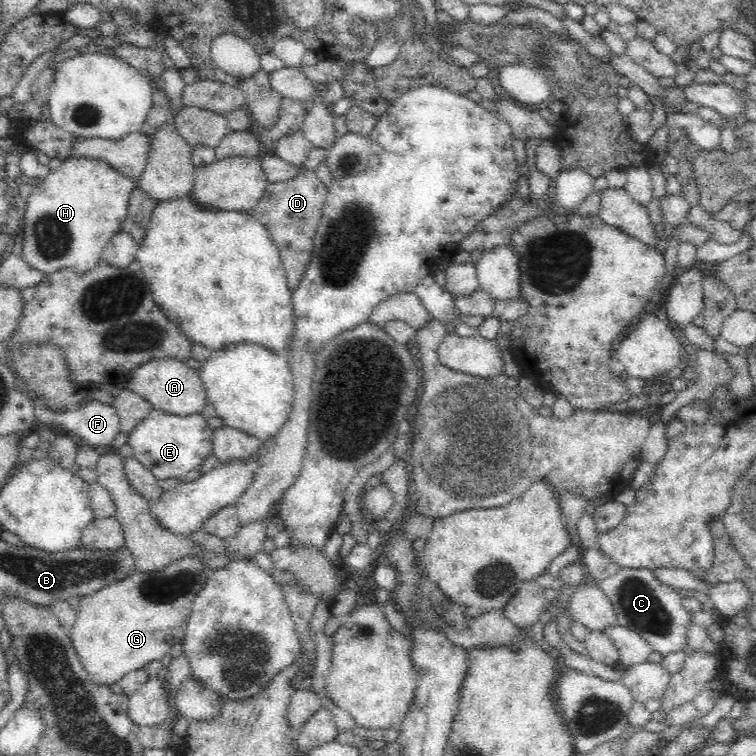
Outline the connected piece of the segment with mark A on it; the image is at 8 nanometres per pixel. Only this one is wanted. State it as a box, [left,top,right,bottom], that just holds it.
[126,359,207,415]

